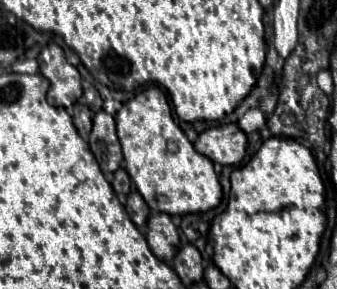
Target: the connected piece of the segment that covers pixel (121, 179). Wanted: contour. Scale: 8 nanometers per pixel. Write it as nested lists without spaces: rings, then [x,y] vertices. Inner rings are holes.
[[[120,169],[120,171],[114,173],[112,187],[114,187],[114,191],[116,191],[118,195],[128,195],[128,193],[130,193],[132,183],[130,183],[130,177],[128,177],[128,173],[126,173],[124,169]]]

